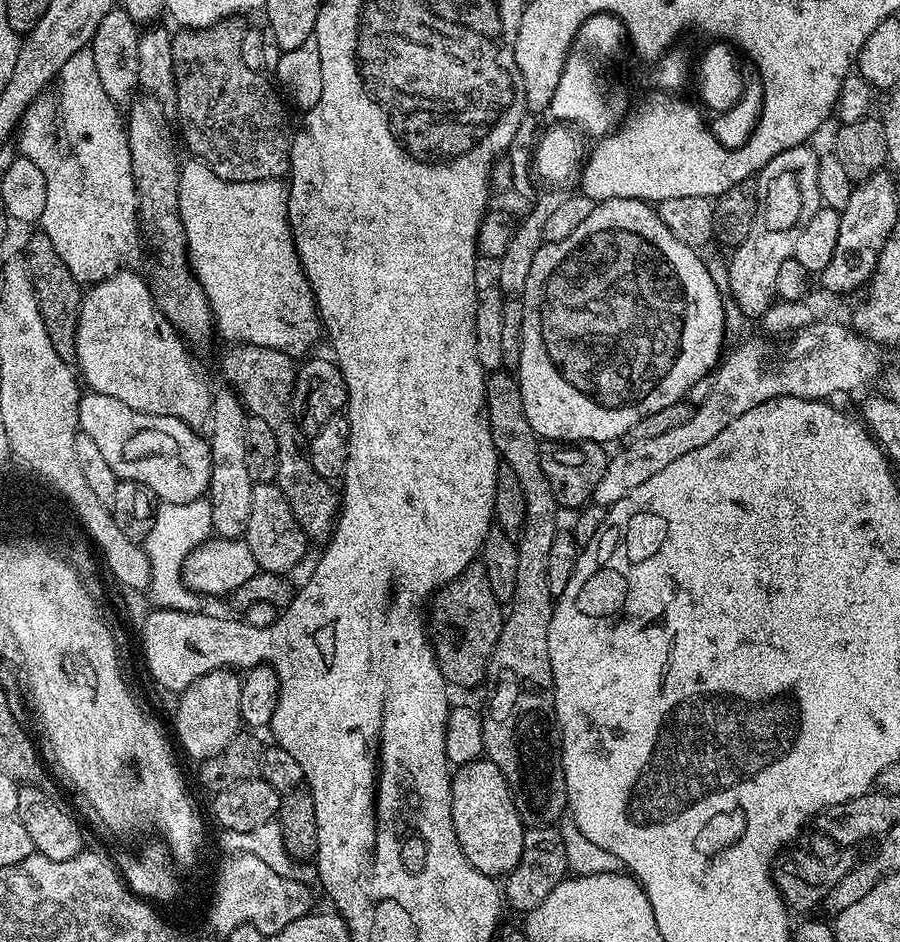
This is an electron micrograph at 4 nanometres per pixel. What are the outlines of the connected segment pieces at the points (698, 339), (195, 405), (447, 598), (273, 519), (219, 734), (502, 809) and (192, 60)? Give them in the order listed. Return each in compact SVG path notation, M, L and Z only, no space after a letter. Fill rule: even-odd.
M614 198L593 203L586 222L580 223L567 238L562 238L562 242L540 245L538 254L534 254L534 266L530 266L530 278L526 278L522 293L524 321L520 327L522 354L518 379L526 418L541 441L609 442L608 440L616 440L619 436L627 437L633 426L642 418L646 418L646 414L654 414L654 410L662 410L662 406L681 403L687 397L684 395L688 391L691 393L696 383L705 379L721 363L722 353L725 351L726 303L720 298L721 287L712 276L712 268L704 265L703 258L692 247L691 243L678 242L678 238L670 234L666 222L662 222L659 211L649 201L630 198Z
M132 270L116 272L112 276L109 276L107 280L102 280L99 284L91 285L91 287L83 293L80 301L80 317L78 318L78 326L76 327L76 355L74 357L83 383L85 385L88 383L89 385L87 387L93 392L101 392L110 398L118 398L118 402L130 406L130 410L141 412L142 414L178 418L182 422L189 424L193 430L196 430L201 427L199 424L207 425L209 423L212 414L212 397L214 392L213 389L208 389L207 382L200 377L199 370L192 365L192 356L184 349L184 346L186 347L186 344L180 332L177 331L175 326L172 325L160 311L157 311L155 298L152 296L149 281L147 279L139 280L139 278L132 273Z
M474 562L457 580L451 580L430 600L430 639L436 649L436 661L449 685L476 688L485 683L488 660L502 634L505 609L494 598L483 564Z
M274 482L253 483L248 528L243 532L242 539L250 546L250 554L254 554L254 562L259 571L281 574L291 573L291 568L298 567L308 552L308 544L310 545L310 537L294 518L290 502L286 502L282 490Z
M216 668L213 672L207 672L202 678L195 680L185 692L179 693L180 705L176 708L176 736L184 747L188 756L193 756L196 762L209 760L211 756L217 756L222 750L226 750L228 743L241 731L242 721L238 702L242 695L240 689L241 677L235 671L228 668Z
M479 758L452 772L452 817L458 846L474 870L483 876L503 878L518 866L526 825L520 820L502 770L492 760Z
M240 18L220 20L209 28L186 28L172 37L176 103L174 111L180 119L180 136L191 155L203 160L224 180L258 182L287 177L292 159L293 133L288 133L288 116L280 105L281 97L263 71L242 62L242 38L246 27Z

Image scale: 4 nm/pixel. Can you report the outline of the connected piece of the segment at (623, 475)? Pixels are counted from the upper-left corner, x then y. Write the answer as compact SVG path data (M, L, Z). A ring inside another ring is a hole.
M824 319L808 324L787 342L777 343L780 344L777 348L772 344L748 340L732 353L729 351L715 369L710 390L703 393L701 400L704 401L693 407L690 422L674 426L670 434L629 443L629 448L622 449L617 456L613 455L606 466L606 474L602 474L601 482L595 487L593 501L605 507L618 503L630 494L630 490L634 490L634 486L642 486L646 478L654 478L658 470L670 466L670 462L682 458L682 454L690 454L690 450L706 446L706 442L710 442L710 438L718 438L718 434L722 434L734 418L742 418L746 410L754 410L754 406L762 402L783 396L827 401L835 392L852 392L867 380L874 379L876 375L879 377L881 345L860 335L847 323L835 324Z

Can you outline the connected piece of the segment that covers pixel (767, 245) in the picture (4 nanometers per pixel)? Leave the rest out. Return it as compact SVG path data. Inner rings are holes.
M799 144L790 150L782 150L782 154L770 158L766 166L755 177L756 187L756 217L754 226L750 226L750 234L746 234L746 242L735 245L731 249L732 261L726 264L726 285L732 291L735 307L739 308L745 317L763 317L764 311L772 307L777 299L774 281L778 279L778 270L782 262L792 259L794 242L798 242L801 224L810 222L810 218L822 206L818 174L821 157L811 152L808 144Z

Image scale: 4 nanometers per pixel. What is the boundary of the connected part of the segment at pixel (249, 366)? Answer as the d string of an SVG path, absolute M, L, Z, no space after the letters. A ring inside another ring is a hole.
M242 344L232 346L228 353L220 360L220 372L229 380L231 387L237 396L244 401L244 407L255 419L266 422L276 432L277 437L284 438L288 432L288 412L290 416L290 401L292 389L296 386L296 374L298 364L291 356L287 356L282 350L274 350L266 346L254 346Z

